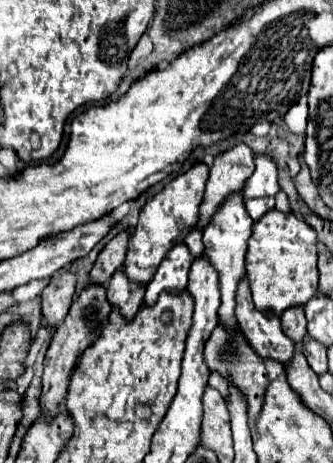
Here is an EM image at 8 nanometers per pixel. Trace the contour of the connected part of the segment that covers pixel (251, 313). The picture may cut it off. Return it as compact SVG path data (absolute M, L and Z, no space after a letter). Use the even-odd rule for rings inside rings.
M241 277L237 287L237 307L235 307L237 323L245 333L249 345L261 357L269 357L281 363L287 363L293 357L293 341L281 331L281 323L277 315L261 315L253 301L249 299L249 279Z

